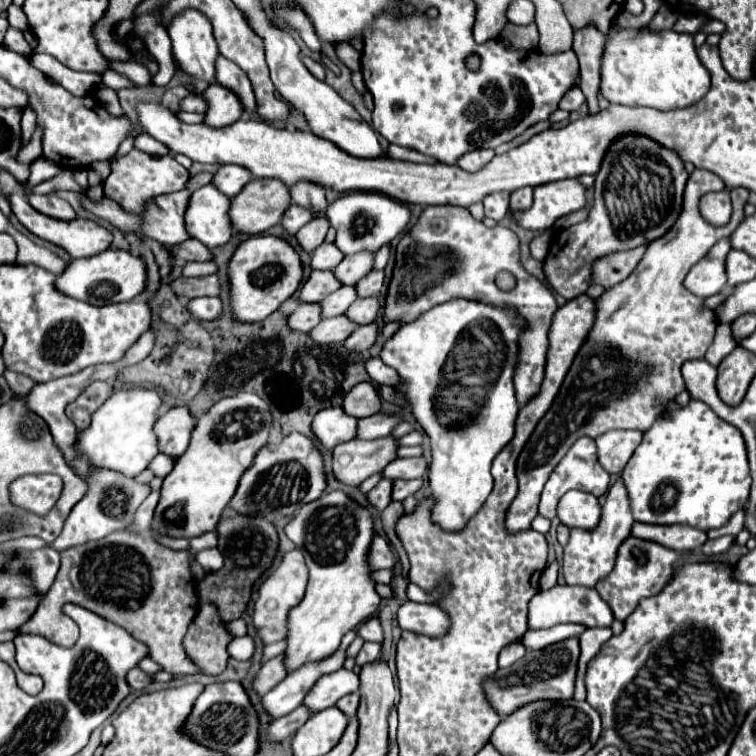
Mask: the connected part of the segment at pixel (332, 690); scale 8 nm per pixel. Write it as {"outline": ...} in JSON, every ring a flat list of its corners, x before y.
{"outline":[[340,668,336,672,324,674,310,688,310,692,306,694,306,698,302,700,302,706,310,714,322,712,322,710,334,706,342,696,346,696,350,692,358,692,358,686,360,686,358,674,354,674,354,672,346,670,346,668]]}

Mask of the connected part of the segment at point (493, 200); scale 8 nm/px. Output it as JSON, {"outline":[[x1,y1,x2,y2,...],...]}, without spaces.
{"outline":[[496,192,496,194,488,194,484,198,484,210,488,218,494,220,502,220,508,214,508,192]]}

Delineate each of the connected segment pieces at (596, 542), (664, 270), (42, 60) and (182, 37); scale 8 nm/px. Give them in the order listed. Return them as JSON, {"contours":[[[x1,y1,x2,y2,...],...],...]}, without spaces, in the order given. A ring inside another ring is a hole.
{"contours":[[[618,478,608,490,598,526,592,530,584,530,584,528,570,530,570,542,564,548,564,566,562,566,566,584,580,584,580,586,594,588,594,584,612,570,616,550,618,550,620,542,630,536,632,522,634,522,634,518,632,518,632,510,630,510,628,490,626,490,626,484,622,482,622,478]],[[696,168,688,178,682,212,674,226,648,244,644,258,624,282,596,298,594,326,578,350,550,410,538,422,518,458,518,494,506,514,508,532,530,528,532,518,538,514,538,500,550,472,578,438,598,438,608,430,622,428,644,432,656,422,664,406,686,390,680,368,688,360,704,358,714,340,718,318,712,310,700,310,704,298,690,294,682,286,682,280,692,264,718,240,728,238,736,230,744,218,744,206,750,196,746,188,730,190,732,218,726,226,714,226,700,214,700,198,722,188,722,178,710,170]],[[32,54,32,56,28,56,28,62,74,96,84,96,90,90,94,90,96,84,100,84,98,74,68,70,66,66,62,66,60,62,56,62,56,58,52,58,48,54]],[[186,10,186,14,180,14,172,20,172,24,168,26,168,34,172,38,172,54,176,56,178,68,196,78,196,80,204,80,208,84,218,84,216,82,216,58,218,58,218,44,212,36,212,26,206,20,206,16,202,16,196,10]]]}

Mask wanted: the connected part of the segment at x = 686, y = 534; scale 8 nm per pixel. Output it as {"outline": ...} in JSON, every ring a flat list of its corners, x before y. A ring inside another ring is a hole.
{"outline":[[634,522,632,536,660,542,678,552,696,550,708,540,706,532,700,532,690,526,654,526,654,524,644,524,644,522]]}

